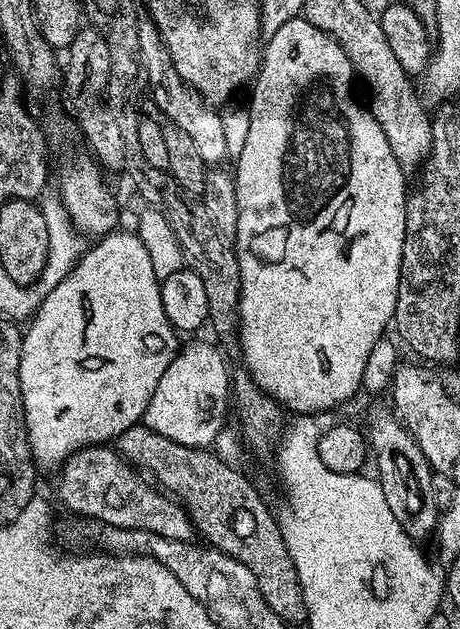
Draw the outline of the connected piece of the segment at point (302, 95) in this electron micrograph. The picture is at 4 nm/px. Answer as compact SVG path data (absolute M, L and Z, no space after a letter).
M303 16L299 18L291 18L286 24L282 24L282 28L278 28L278 32L274 32L274 36L267 39L262 46L262 61L260 69L257 70L254 81L251 83L250 91L252 90L252 99L246 102L246 109L250 116L250 132L246 135L246 145L243 146L242 152L234 160L234 177L237 190L238 204L238 226L237 234L234 239L234 249L236 251L236 259L240 265L240 324L238 327L238 350L239 353L244 353L243 369L248 371L248 374L254 380L254 384L258 384L258 388L270 397L276 399L281 406L289 411L301 414L316 414L320 411L335 411L336 406L340 406L343 402L348 402L356 393L361 393L364 384L364 369L366 368L366 360L370 360L370 348L374 348L374 344L378 344L380 338L385 337L384 330L393 325L396 317L396 301L398 300L398 280L400 279L400 265L402 264L402 256L404 255L404 237L406 236L406 204L408 203L408 194L404 190L404 178L406 172L398 164L398 160L394 156L394 152L390 152L390 143L386 140L386 132L382 132L382 128L378 124L378 120L374 120L371 109L367 105L359 106L356 103L356 98L352 95L352 78L354 82L354 71L350 60L346 56L346 52L330 35L322 32L318 28L314 28L314 24L310 24Z

